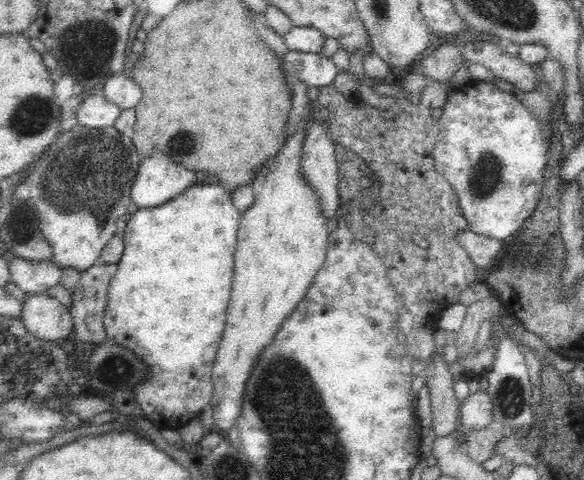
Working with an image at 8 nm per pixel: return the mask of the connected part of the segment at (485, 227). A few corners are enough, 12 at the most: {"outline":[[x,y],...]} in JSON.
{"outline":[[471,77],[431,155],[469,231],[510,239],[541,197],[544,128]]}

